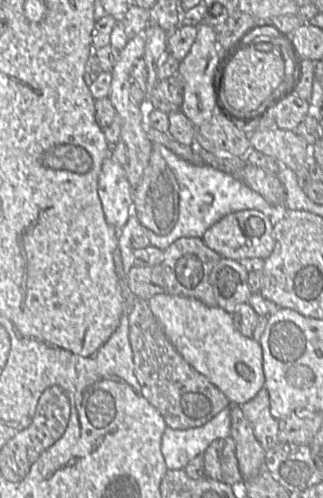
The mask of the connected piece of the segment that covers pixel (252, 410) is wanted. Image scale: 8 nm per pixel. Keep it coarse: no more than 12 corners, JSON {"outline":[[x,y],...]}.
{"outline":[[267,389],[240,406],[266,451],[277,446],[279,423]]}

